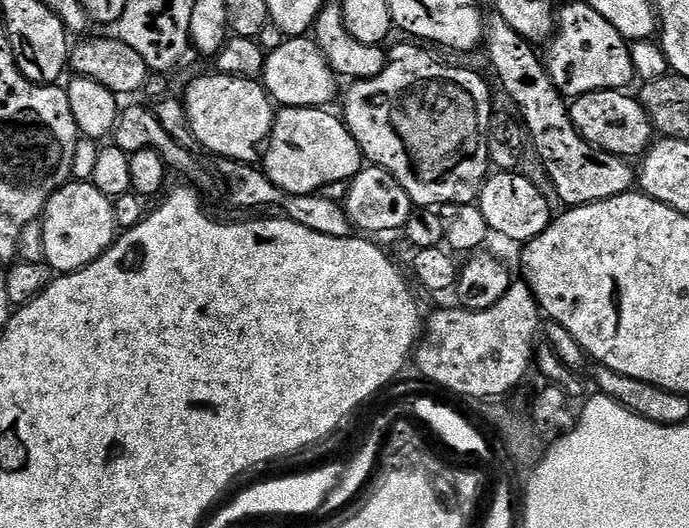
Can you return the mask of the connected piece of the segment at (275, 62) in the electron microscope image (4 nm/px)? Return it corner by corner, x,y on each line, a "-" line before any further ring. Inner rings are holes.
288,38
267,53
262,83
277,105
286,108
324,108
336,96
338,77
315,39

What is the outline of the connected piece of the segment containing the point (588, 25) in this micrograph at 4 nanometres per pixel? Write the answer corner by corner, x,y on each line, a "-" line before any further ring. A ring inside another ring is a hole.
587,2
568,4
559,9
554,35
547,48
548,77
565,98
585,96
591,92
624,90
634,80
629,41

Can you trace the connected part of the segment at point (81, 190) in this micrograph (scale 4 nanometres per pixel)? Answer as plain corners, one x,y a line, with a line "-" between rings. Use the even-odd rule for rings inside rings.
69,182
48,199
39,228
40,240
44,243
44,263
49,264
56,274
77,272
90,266
90,262
94,262
115,242
118,235
116,206
93,183

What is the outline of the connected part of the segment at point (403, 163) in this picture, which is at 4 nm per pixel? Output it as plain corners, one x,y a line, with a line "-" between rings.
407,42
396,49
389,51
382,74
378,74
369,80
358,80
351,85
352,89
344,96
344,112
342,119
347,124
350,134
358,142
365,161
371,162
377,168
385,168
391,176
406,190
406,194
412,199
413,205
421,208
435,209
445,204
476,204
484,181
490,175
490,163
488,158
487,142
488,128
494,115
492,107
493,89
488,89
488,84
476,72
468,68
447,68
439,64
428,52
423,52
421,45
416,42

